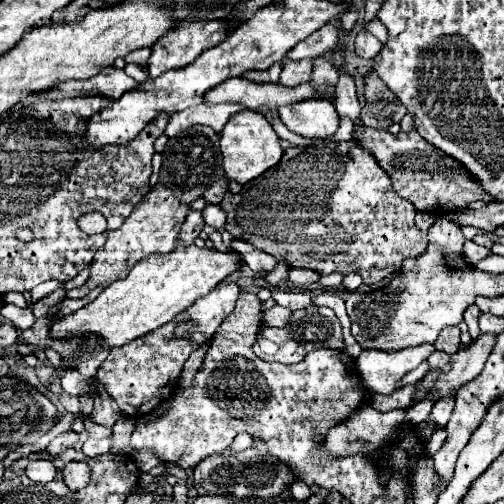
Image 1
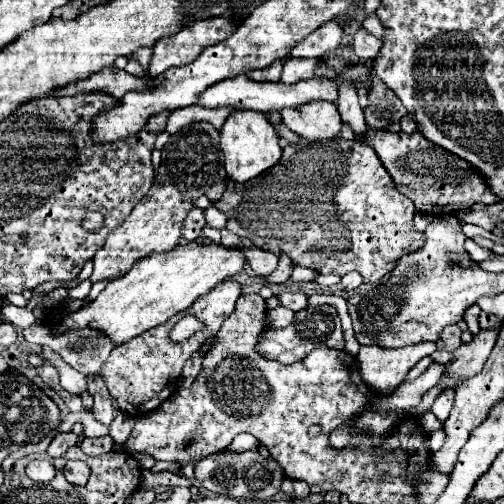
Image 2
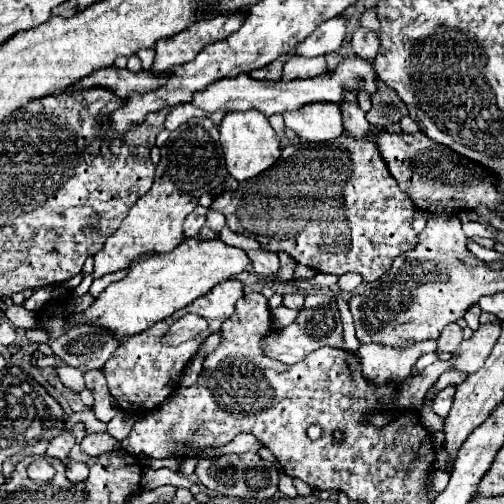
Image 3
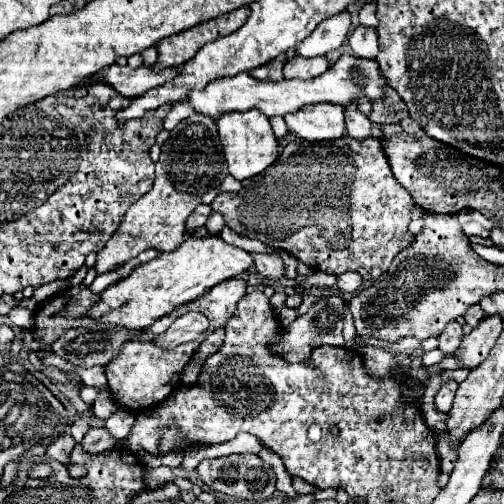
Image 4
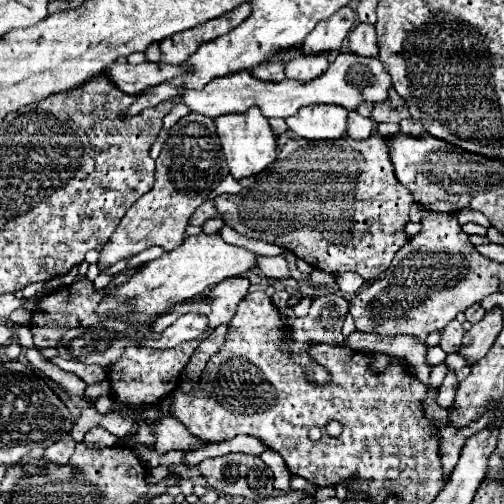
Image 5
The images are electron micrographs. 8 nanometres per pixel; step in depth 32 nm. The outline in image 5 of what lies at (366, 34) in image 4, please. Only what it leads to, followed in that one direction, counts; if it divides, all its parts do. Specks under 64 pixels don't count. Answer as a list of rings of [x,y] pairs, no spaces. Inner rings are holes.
[[[360,22],[348,36],[350,50],[358,56],[378,56],[378,44],[376,44],[376,32],[374,24]]]

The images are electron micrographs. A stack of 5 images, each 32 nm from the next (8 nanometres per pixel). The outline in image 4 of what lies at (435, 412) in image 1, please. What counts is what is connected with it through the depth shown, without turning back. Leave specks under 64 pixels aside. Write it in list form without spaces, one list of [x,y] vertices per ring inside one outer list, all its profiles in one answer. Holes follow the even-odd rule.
[[[448,380],[446,384],[442,384],[440,392],[436,394],[436,408],[440,412],[448,412],[452,408],[452,400],[454,400],[454,394],[456,394],[456,388],[458,388],[458,382],[456,380]]]

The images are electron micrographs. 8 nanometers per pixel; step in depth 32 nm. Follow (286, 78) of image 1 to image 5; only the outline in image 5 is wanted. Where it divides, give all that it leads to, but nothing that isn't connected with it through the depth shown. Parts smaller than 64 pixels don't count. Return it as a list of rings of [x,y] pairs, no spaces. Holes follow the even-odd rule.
[[[324,56],[294,58],[286,64],[286,78],[308,82],[322,76],[326,70],[328,70],[328,60]]]

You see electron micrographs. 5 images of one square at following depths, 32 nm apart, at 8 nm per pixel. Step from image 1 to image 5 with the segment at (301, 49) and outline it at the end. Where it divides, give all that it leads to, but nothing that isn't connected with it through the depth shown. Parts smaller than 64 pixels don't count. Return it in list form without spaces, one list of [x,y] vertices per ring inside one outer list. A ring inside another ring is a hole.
[[[340,8],[340,12],[332,14],[324,24],[316,24],[310,36],[304,40],[304,52],[322,52],[322,50],[340,50],[348,32],[356,22],[356,12],[348,8]]]

